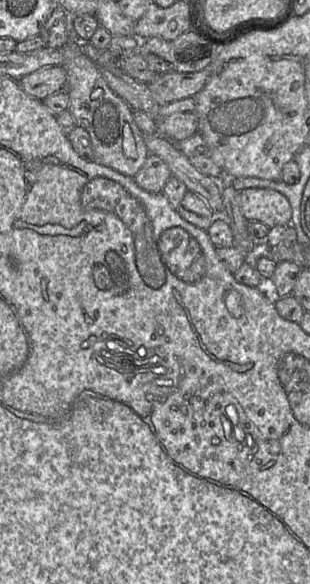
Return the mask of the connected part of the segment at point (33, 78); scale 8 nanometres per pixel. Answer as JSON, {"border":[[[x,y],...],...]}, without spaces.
{"border":[[[61,65],[51,66],[16,81],[29,96],[43,101],[48,96],[65,89],[67,73]]]}

